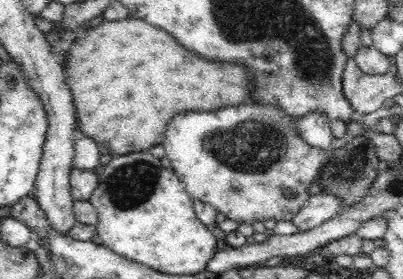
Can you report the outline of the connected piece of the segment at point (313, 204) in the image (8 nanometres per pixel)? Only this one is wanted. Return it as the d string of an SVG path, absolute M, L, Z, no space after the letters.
M312 195L290 221L298 232L306 232L335 217L341 209L341 201L334 195Z

